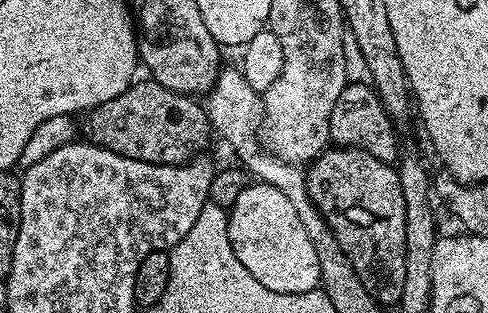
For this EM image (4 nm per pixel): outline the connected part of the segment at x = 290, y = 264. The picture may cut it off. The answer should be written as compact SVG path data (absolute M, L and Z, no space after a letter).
M251 181L236 196L236 204L228 207L228 240L232 240L232 252L236 252L236 260L264 284L272 292L284 292L285 294L299 294L309 290L319 289L322 277L320 276L320 260L316 256L316 247L308 237L304 224L300 224L300 216L296 216L296 208L292 208L288 196L280 192L280 188L274 188L272 184Z

